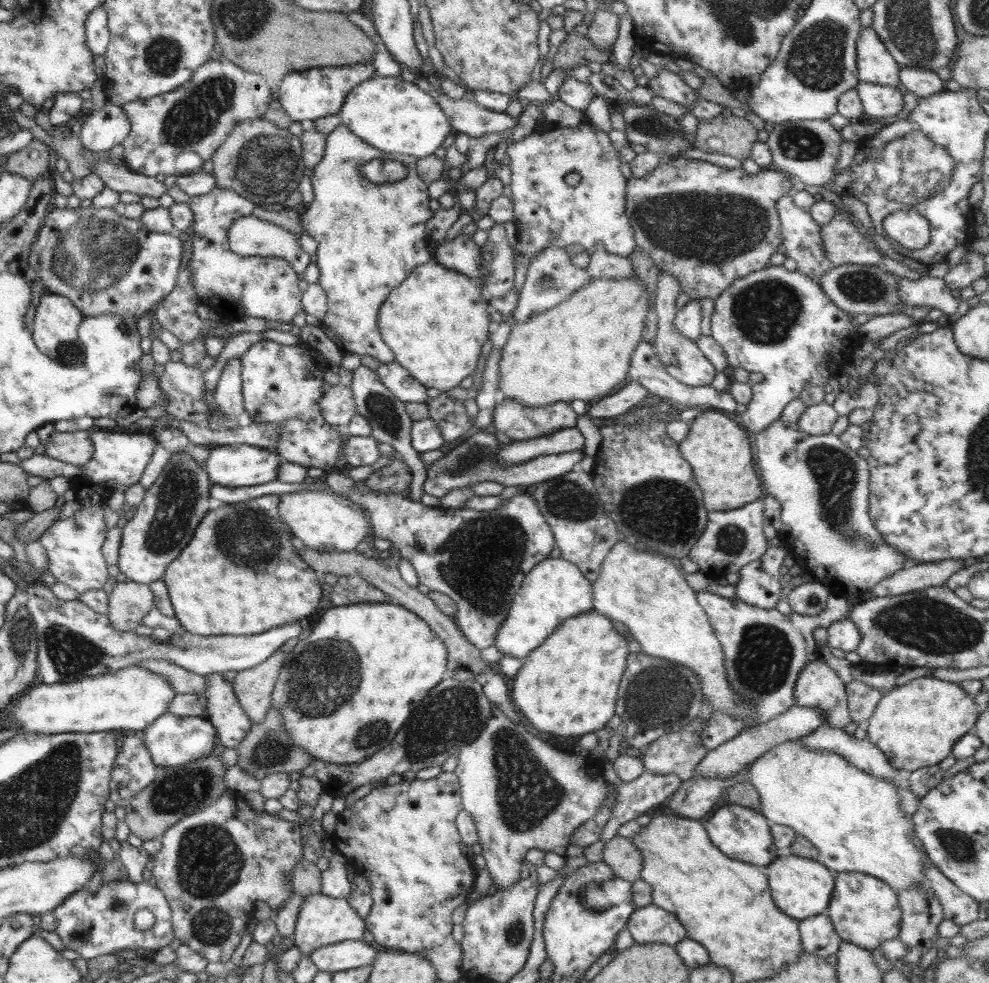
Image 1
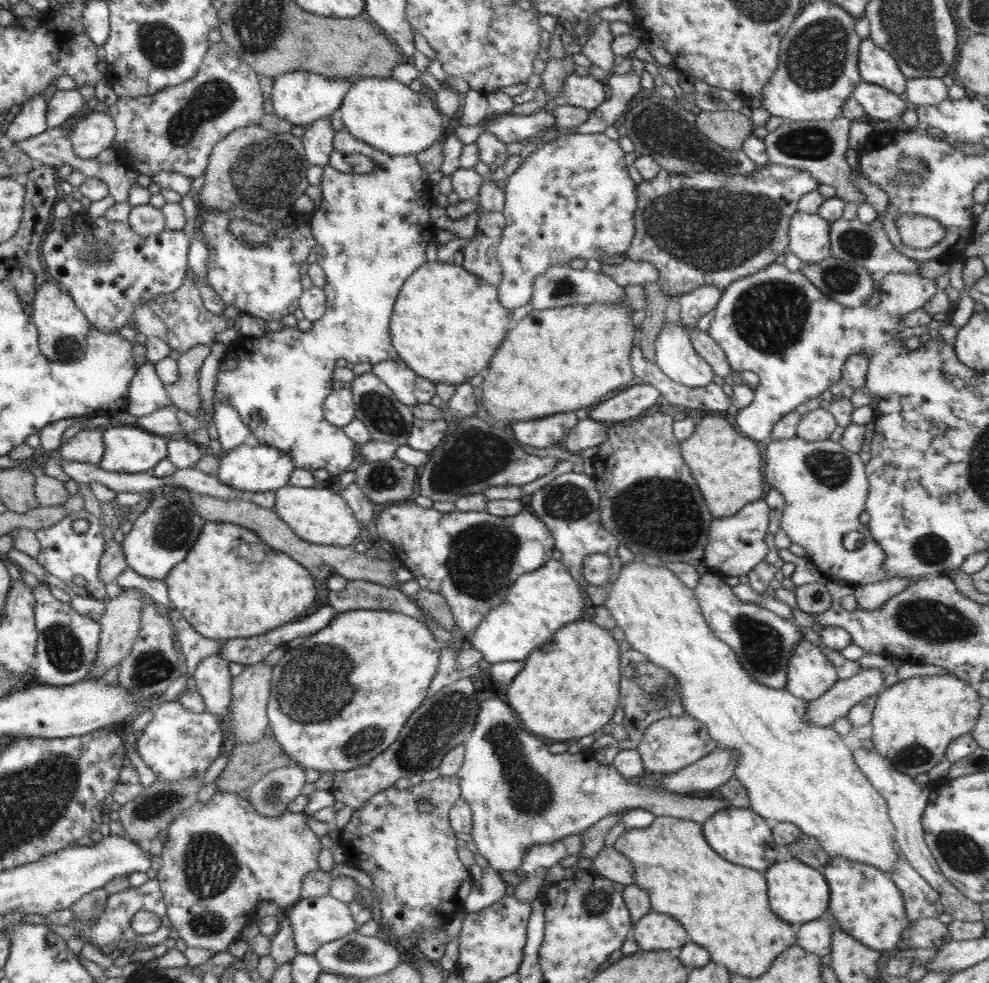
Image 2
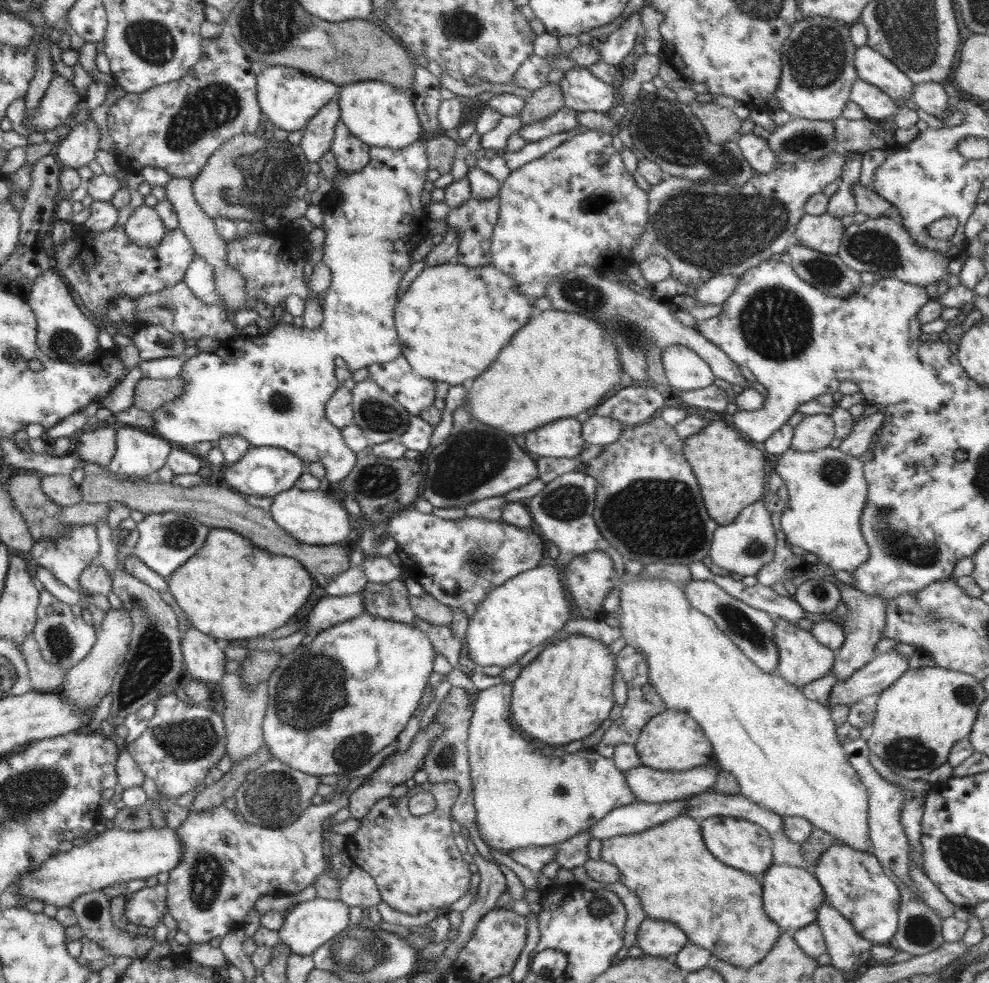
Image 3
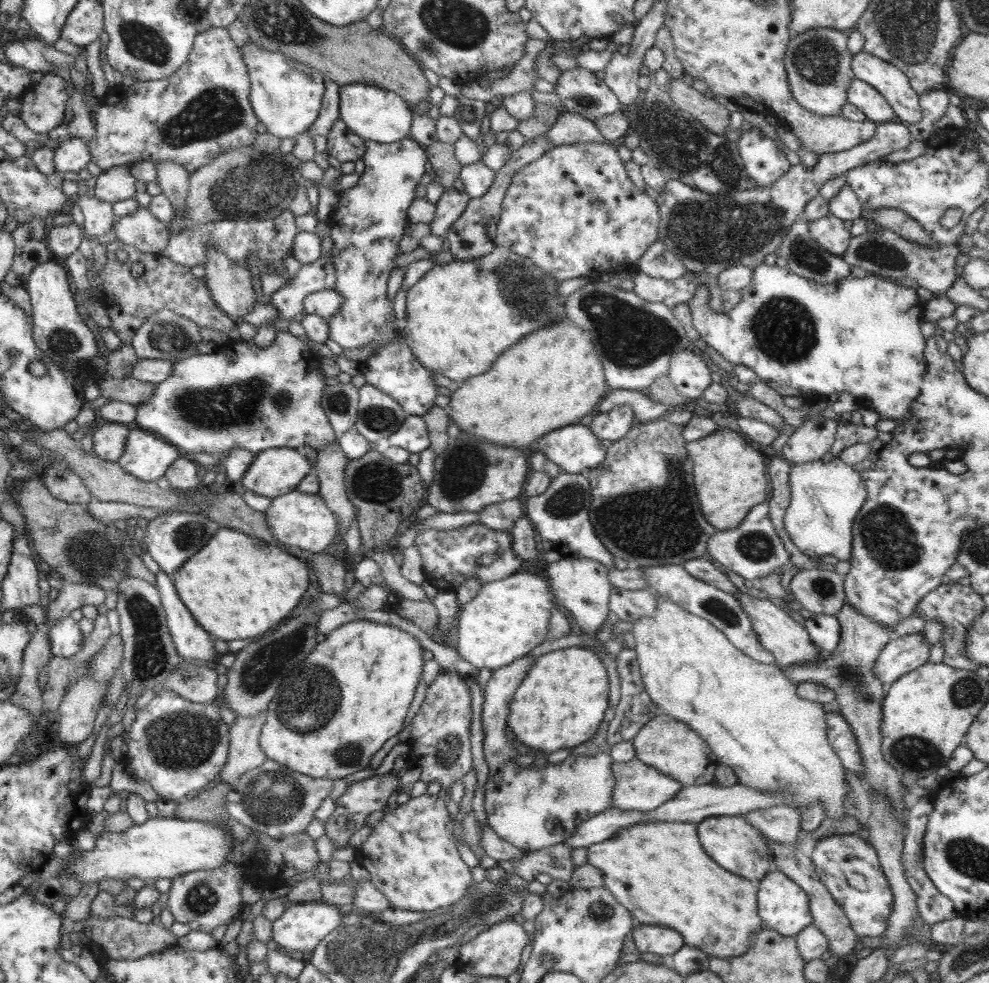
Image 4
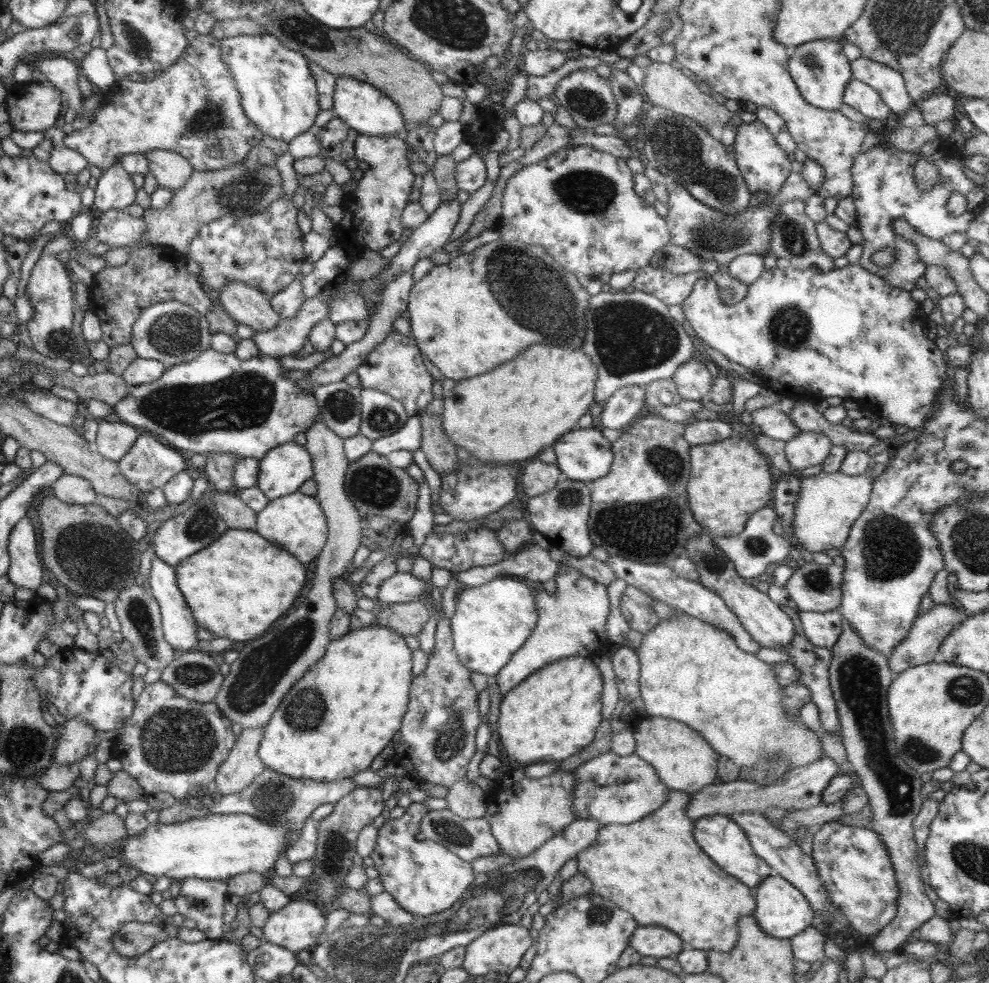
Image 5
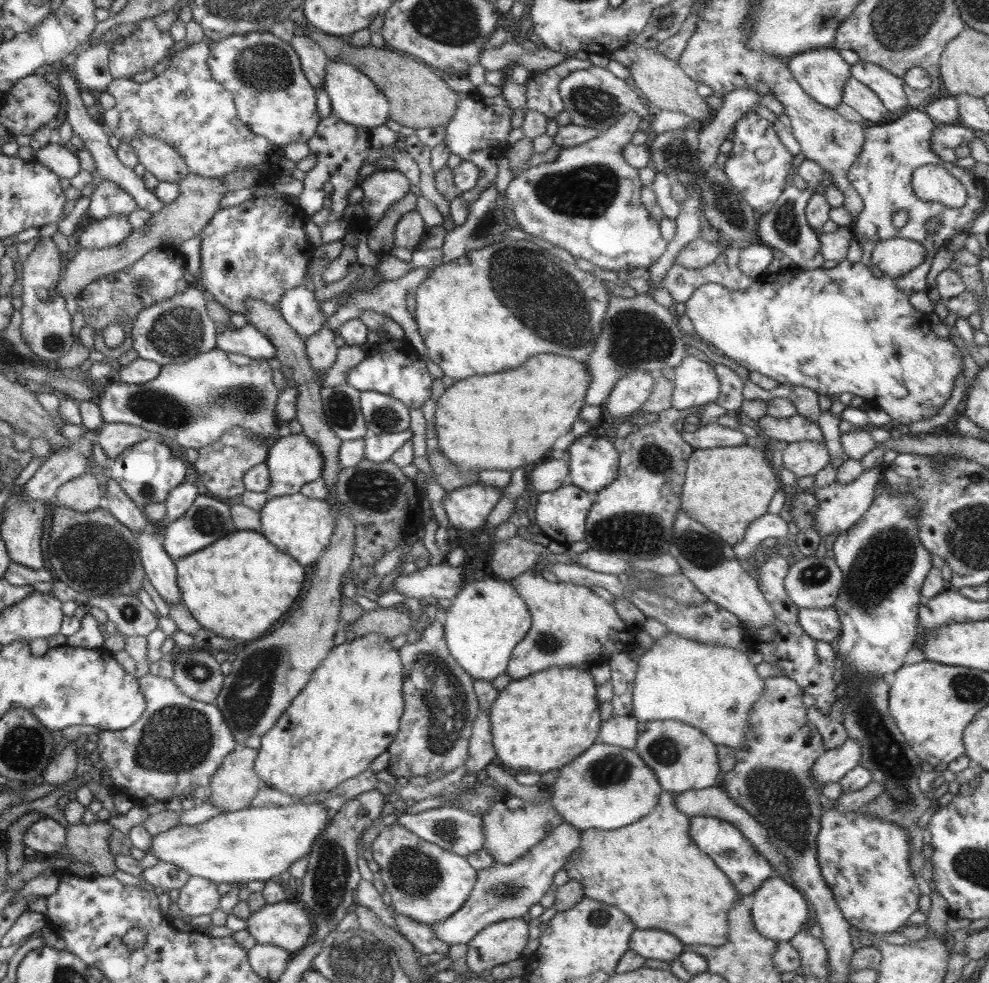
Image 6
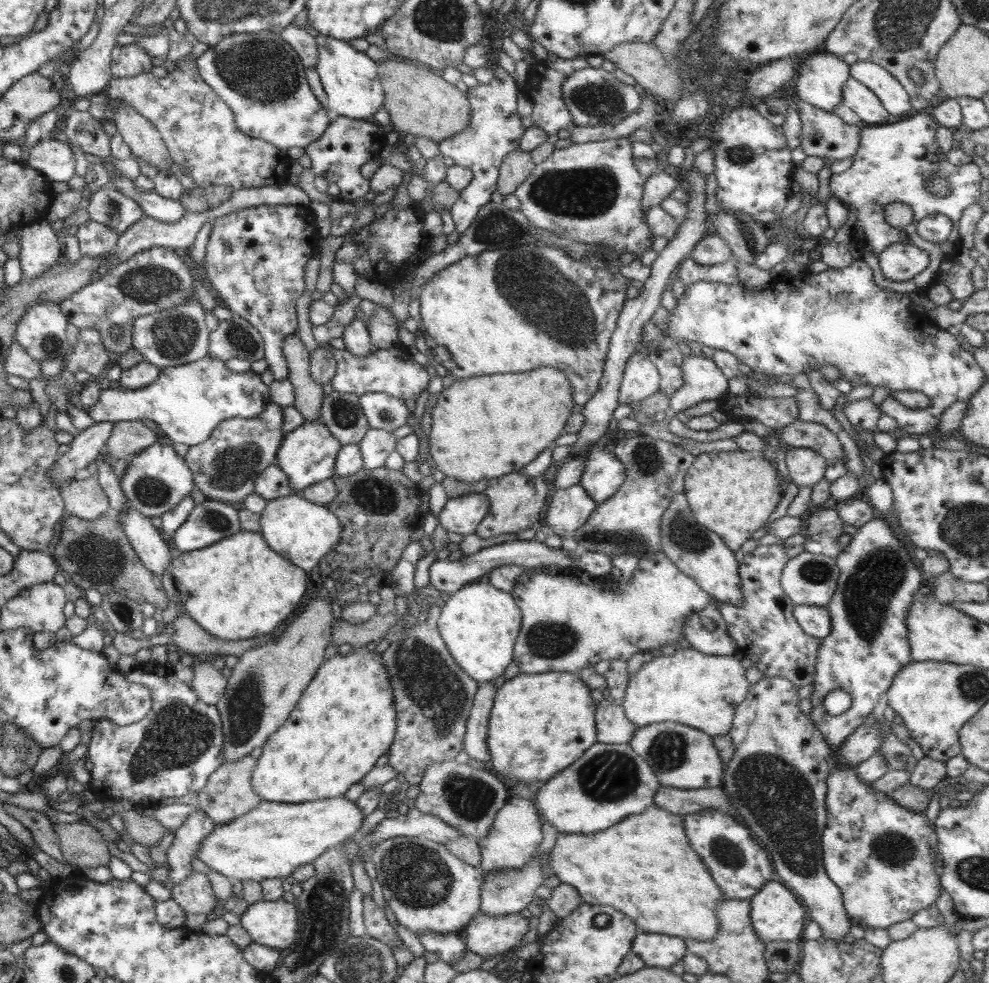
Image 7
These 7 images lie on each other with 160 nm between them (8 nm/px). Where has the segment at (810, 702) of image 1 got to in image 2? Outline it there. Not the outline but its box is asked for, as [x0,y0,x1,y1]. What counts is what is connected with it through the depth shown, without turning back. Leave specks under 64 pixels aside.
[785,639,839,700]

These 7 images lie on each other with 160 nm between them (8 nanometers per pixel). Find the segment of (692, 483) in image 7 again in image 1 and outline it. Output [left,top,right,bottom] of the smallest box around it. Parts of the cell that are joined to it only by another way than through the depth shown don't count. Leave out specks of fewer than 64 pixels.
[679,409,762,511]

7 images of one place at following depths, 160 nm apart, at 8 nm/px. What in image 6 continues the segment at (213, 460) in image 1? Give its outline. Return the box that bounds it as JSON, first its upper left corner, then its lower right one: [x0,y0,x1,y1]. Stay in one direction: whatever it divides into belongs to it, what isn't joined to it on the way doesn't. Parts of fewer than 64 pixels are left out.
[265,433,324,498]

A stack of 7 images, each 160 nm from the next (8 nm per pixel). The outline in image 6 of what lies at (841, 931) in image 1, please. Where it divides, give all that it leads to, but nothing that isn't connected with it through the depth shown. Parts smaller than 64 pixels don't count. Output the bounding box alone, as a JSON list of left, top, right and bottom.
[817,806,922,934]

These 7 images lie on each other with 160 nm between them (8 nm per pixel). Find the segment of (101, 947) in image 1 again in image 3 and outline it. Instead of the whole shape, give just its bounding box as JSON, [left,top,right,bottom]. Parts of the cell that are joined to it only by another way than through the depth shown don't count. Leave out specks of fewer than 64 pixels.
[125,883,167,932]

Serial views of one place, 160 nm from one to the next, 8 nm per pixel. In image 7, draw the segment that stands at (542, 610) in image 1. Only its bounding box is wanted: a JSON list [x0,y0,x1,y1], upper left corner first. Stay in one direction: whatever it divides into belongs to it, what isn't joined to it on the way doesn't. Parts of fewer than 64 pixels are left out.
[439,579,523,683]

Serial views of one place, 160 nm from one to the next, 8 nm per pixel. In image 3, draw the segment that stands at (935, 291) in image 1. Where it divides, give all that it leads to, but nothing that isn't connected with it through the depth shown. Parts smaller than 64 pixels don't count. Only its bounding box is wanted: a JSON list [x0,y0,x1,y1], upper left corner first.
[694,259,929,442]

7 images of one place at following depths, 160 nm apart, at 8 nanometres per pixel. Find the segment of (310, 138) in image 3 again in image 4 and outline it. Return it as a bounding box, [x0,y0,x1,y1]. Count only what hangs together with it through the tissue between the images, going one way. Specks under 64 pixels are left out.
[308,77,341,138]

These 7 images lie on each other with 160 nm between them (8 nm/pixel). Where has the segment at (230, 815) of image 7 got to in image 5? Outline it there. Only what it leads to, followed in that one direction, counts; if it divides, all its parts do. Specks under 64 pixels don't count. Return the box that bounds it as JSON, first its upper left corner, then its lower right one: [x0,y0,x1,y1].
[215,728,264,795]

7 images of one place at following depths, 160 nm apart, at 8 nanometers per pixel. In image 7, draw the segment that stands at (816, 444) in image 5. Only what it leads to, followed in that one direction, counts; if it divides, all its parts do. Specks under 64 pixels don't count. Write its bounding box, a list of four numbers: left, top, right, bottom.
[785,447,827,488]

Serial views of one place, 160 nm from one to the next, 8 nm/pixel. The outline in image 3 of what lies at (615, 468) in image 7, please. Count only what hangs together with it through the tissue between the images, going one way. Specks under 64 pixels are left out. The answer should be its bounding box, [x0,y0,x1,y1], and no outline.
[524,417,587,458]

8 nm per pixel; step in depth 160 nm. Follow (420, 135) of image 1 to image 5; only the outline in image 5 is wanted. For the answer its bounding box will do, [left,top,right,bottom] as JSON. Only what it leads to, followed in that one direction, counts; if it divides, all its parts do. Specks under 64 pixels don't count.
[332,77,407,138]

